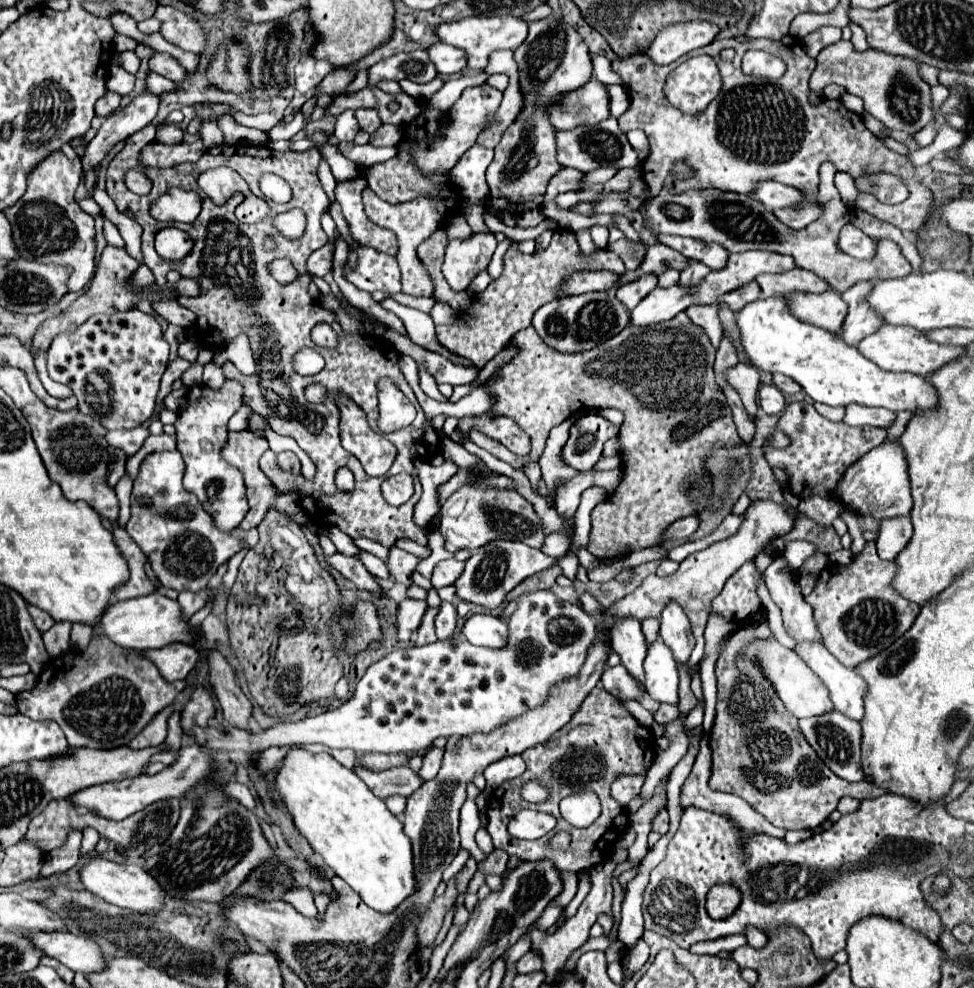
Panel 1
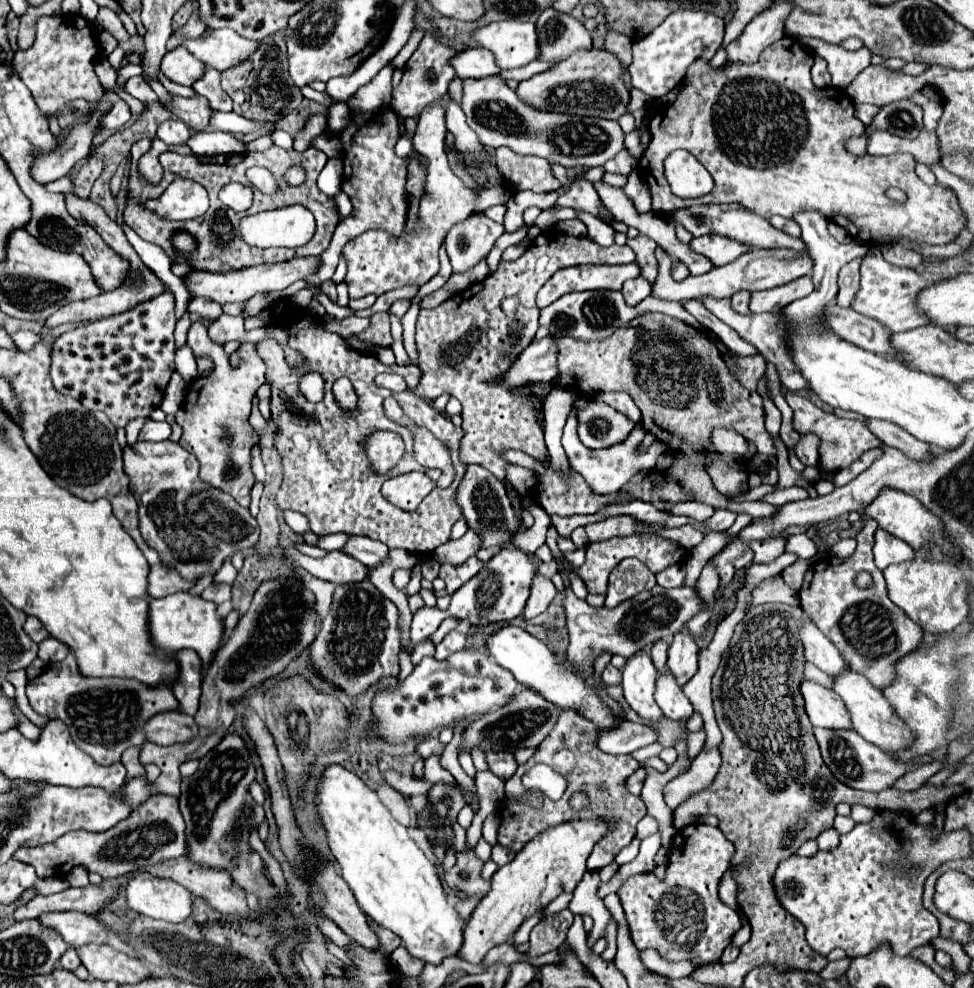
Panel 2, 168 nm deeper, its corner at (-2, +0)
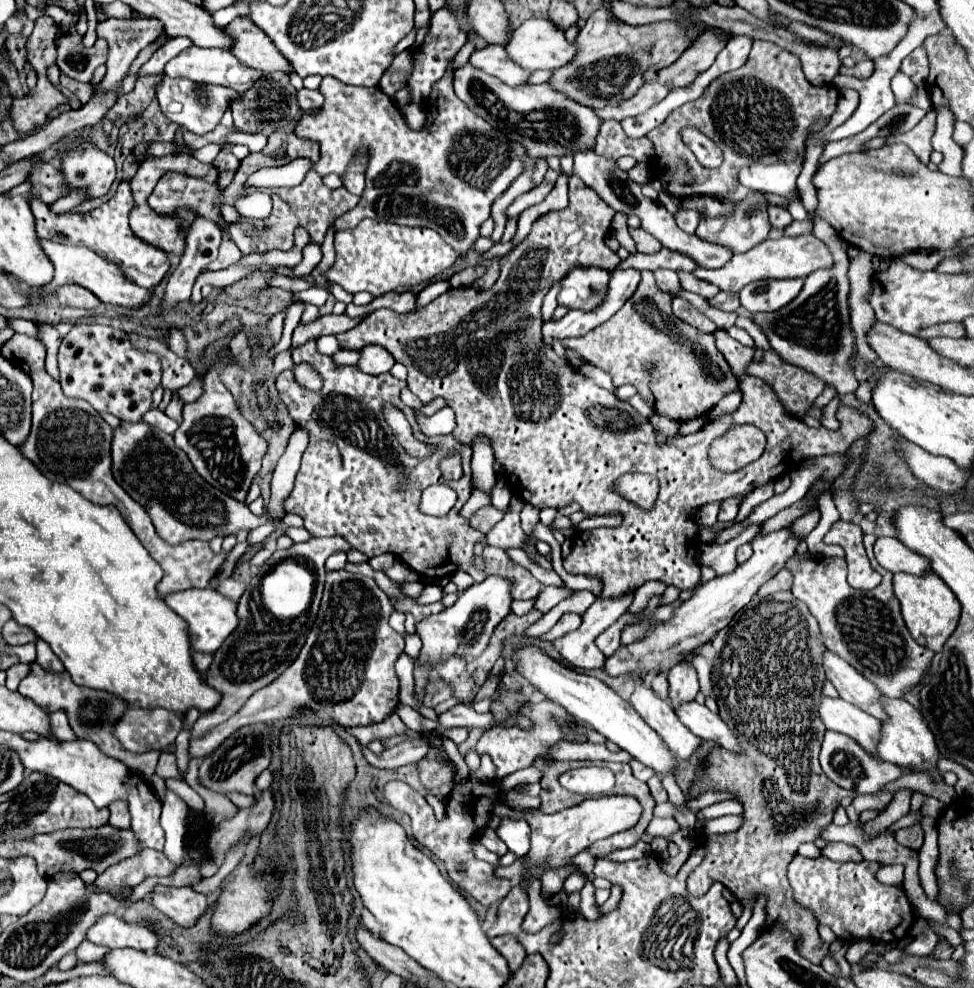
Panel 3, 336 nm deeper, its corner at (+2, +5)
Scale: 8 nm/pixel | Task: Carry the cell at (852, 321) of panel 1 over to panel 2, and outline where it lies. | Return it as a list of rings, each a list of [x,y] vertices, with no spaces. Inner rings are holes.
[[[870,251],[864,257],[862,267],[860,267],[860,291],[856,295],[852,309],[862,313],[862,315],[878,319],[880,323],[888,325],[888,329],[892,329],[892,333],[930,325],[928,317],[924,313],[920,313],[920,309],[916,307],[918,293],[930,285],[934,285],[934,281],[920,277],[916,269],[890,265],[888,261],[884,261],[880,251]]]

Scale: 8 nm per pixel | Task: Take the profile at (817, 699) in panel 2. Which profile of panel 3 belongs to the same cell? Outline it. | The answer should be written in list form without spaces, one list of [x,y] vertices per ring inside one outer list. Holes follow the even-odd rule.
[[[820,696],[818,714],[828,730],[842,732],[854,738],[866,752],[876,756],[876,740],[880,734],[880,722],[874,716],[866,714],[854,704],[848,704],[842,698],[828,698],[828,696]]]

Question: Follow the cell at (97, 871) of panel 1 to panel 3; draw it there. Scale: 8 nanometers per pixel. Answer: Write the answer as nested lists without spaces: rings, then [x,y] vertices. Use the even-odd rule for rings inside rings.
[[[156,884],[150,892],[150,904],[172,918],[180,926],[192,926],[206,910],[206,896],[196,892],[192,886],[164,886]]]

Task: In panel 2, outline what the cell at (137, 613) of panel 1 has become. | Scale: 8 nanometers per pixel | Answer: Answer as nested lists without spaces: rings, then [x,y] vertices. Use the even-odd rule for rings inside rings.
[[[172,593],[162,599],[150,599],[150,635],[152,643],[168,653],[180,649],[194,649],[204,663],[202,673],[206,675],[212,655],[214,651],[218,651],[224,635],[224,621],[216,613],[216,605],[212,601],[204,601],[200,595]]]

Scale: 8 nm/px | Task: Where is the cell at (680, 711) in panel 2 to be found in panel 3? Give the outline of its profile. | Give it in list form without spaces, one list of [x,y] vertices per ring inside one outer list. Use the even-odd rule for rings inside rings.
[[[692,700],[688,704],[678,704],[674,708],[674,712],[676,712],[678,720],[684,726],[688,726],[688,730],[692,734],[696,734],[698,738],[718,742],[720,746],[724,746],[728,750],[740,750],[730,728],[720,720],[718,714],[710,712],[706,706],[700,706],[698,702]]]

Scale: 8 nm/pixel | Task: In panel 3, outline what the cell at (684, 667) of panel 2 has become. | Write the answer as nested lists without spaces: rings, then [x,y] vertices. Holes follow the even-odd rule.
[[[680,660],[680,664],[674,664],[668,672],[670,682],[670,704],[676,706],[686,700],[694,700],[698,694],[698,676],[696,668],[688,660]]]

